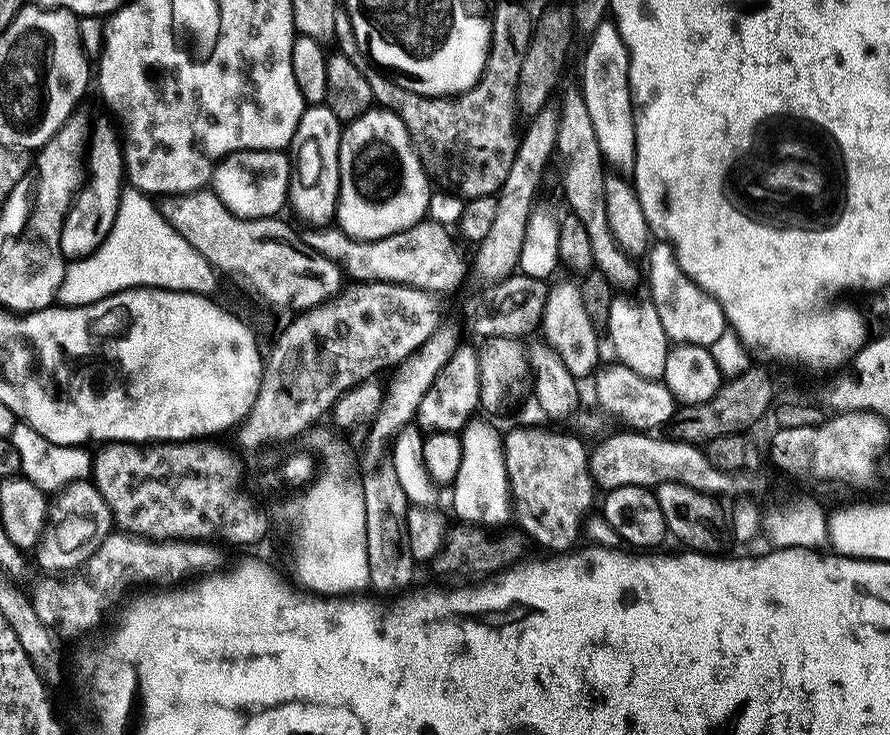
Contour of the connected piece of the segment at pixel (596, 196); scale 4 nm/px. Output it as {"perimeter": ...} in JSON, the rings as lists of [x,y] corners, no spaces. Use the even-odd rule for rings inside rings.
{"perimeter":[[[579,91],[562,100],[560,129],[557,143],[564,150],[564,200],[568,203],[567,211],[586,226],[586,235],[590,238],[590,250],[594,254],[595,271],[608,279],[613,289],[632,290],[636,283],[641,283],[642,268],[633,257],[627,256],[614,242],[610,234],[610,222],[606,222],[606,165],[604,155],[598,146],[598,137],[594,135],[594,122],[586,110],[586,102]]]}

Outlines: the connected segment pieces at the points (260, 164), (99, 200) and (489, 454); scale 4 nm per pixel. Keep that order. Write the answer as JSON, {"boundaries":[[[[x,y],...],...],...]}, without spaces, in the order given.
{"boundaries":[[[[284,150],[231,152],[210,172],[210,184],[216,197],[236,216],[251,220],[276,216],[279,208],[289,203],[288,189],[291,188],[293,179],[294,164],[289,153]]],[[[102,128],[98,133],[96,131],[93,133],[90,149],[86,156],[86,170],[89,176],[80,191],[76,193],[72,207],[68,209],[68,217],[64,219],[60,245],[62,254],[69,261],[81,260],[82,257],[98,250],[98,246],[102,246],[106,234],[110,234],[110,230],[114,226],[114,218],[118,218],[122,181],[125,179],[126,173],[122,140],[117,129],[113,128]]],[[[480,419],[469,420],[462,429],[462,466],[458,466],[458,478],[450,486],[452,508],[464,519],[465,525],[504,526],[507,525],[504,523],[508,520],[508,512],[510,516],[514,508],[508,491],[504,441],[494,425]]]]}

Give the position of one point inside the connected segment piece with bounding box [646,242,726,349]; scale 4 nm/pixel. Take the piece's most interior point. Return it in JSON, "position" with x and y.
{"position":[690,316]}

